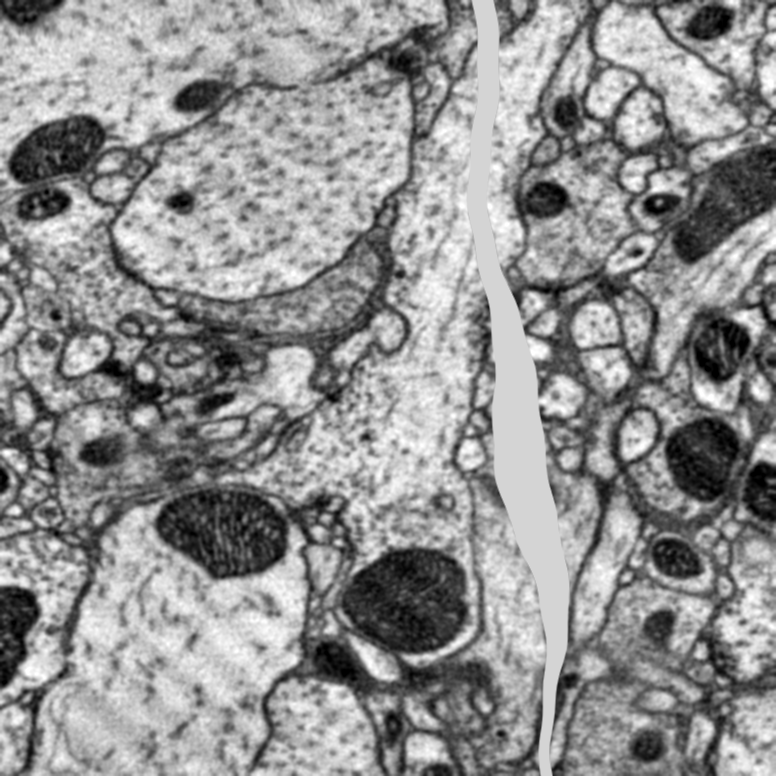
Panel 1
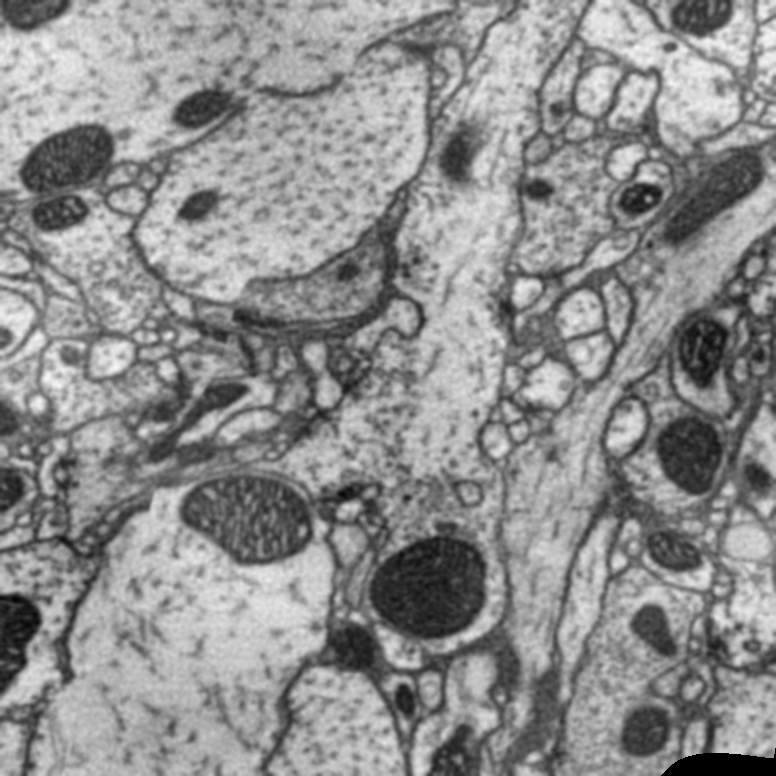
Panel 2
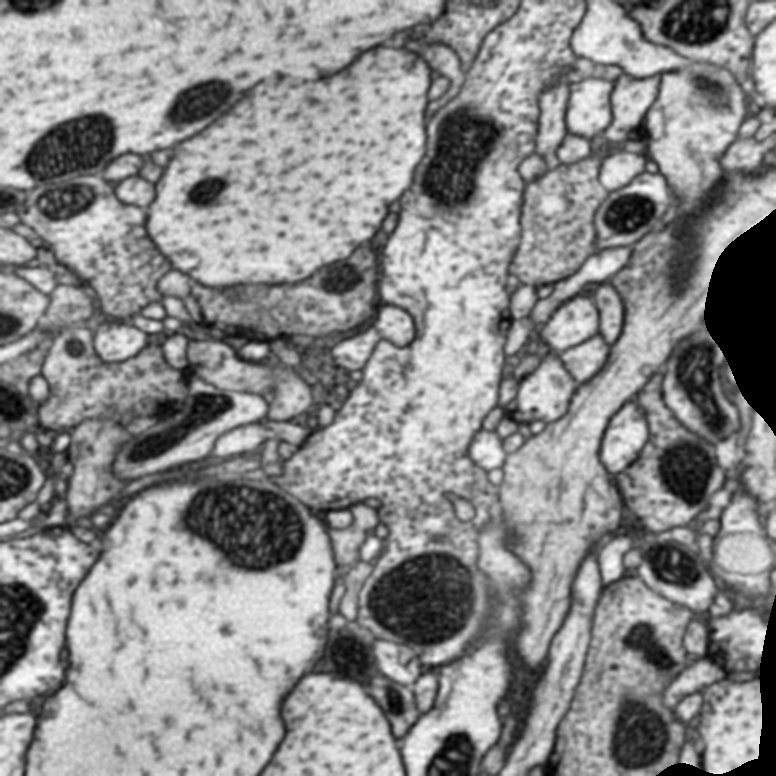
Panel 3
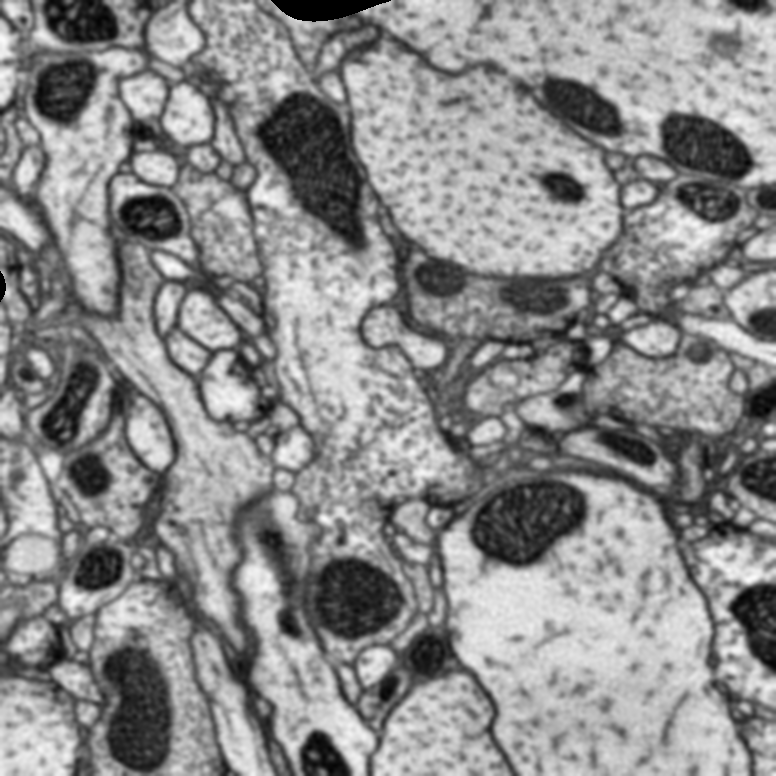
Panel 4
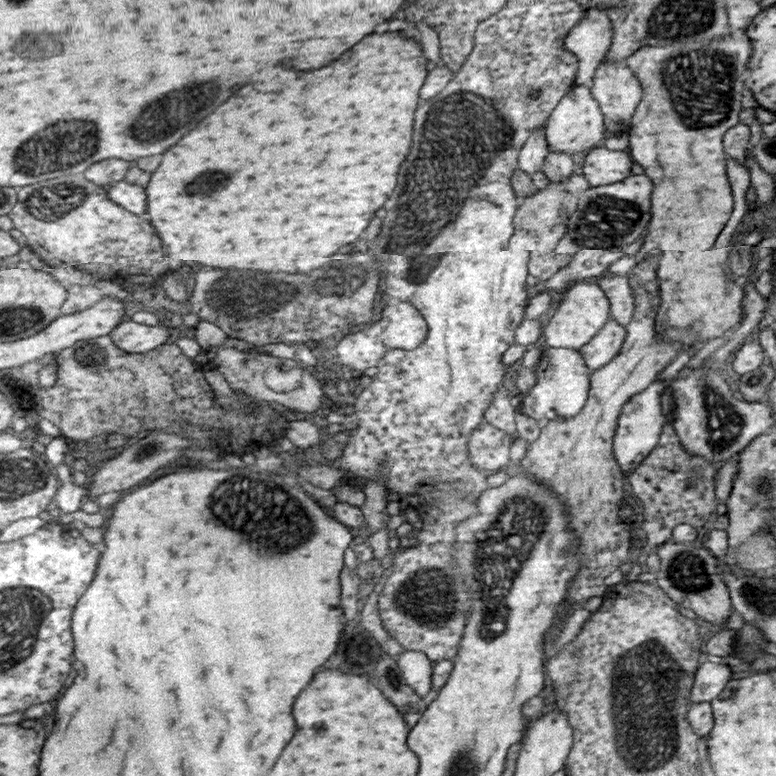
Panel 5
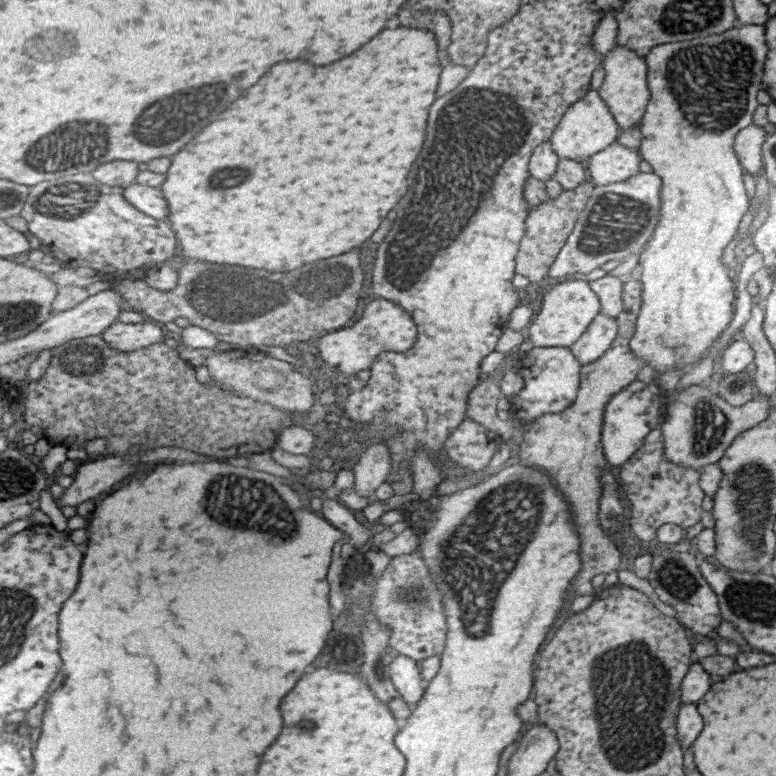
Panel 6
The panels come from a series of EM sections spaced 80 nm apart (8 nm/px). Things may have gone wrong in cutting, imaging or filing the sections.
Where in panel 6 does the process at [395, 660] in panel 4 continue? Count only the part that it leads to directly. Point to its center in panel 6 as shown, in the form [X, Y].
[404, 673]

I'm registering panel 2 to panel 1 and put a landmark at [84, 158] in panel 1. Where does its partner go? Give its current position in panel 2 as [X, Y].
[96, 168]

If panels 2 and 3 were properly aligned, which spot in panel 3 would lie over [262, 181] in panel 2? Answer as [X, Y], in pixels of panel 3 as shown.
[267, 170]

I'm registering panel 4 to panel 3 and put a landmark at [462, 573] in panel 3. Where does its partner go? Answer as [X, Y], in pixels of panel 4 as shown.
[313, 573]

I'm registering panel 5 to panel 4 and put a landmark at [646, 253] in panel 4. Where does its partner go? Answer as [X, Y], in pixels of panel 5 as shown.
[117, 254]

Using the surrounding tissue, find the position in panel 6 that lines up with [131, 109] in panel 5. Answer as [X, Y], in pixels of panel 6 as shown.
[143, 108]

